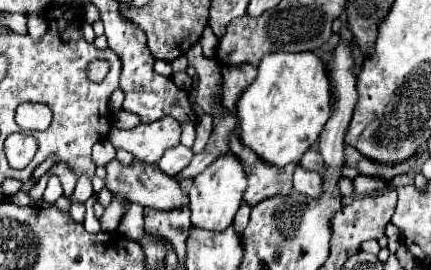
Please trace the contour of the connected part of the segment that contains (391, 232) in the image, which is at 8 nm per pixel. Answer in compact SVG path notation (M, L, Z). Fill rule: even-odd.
M389 223L385 230L385 235L388 238L388 248L392 254L395 254L398 248L403 244L403 239L401 239L402 234L400 230Z

